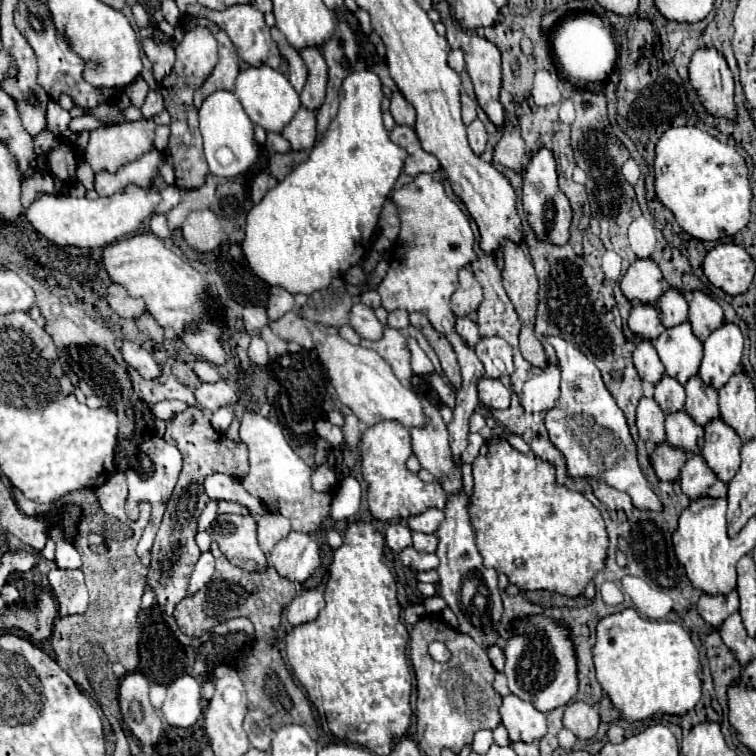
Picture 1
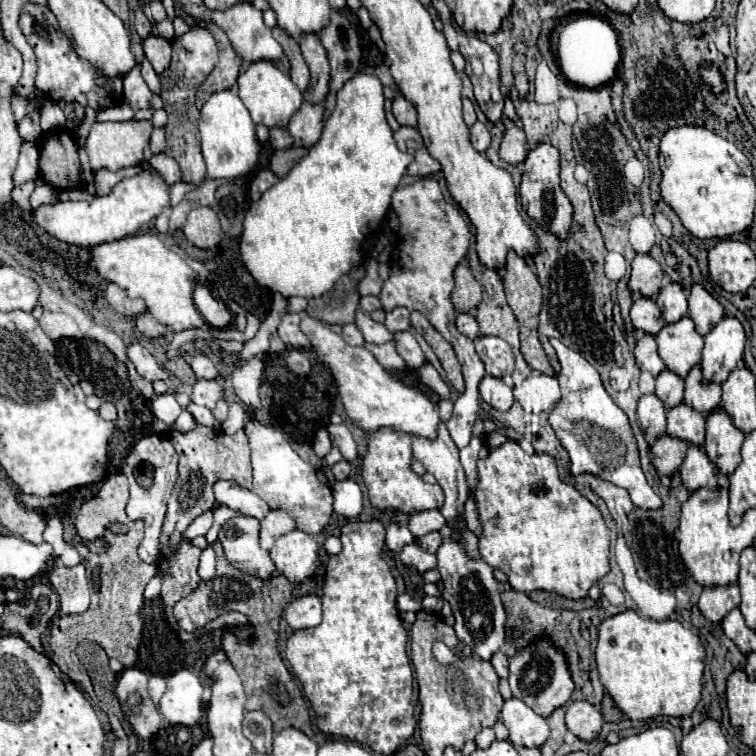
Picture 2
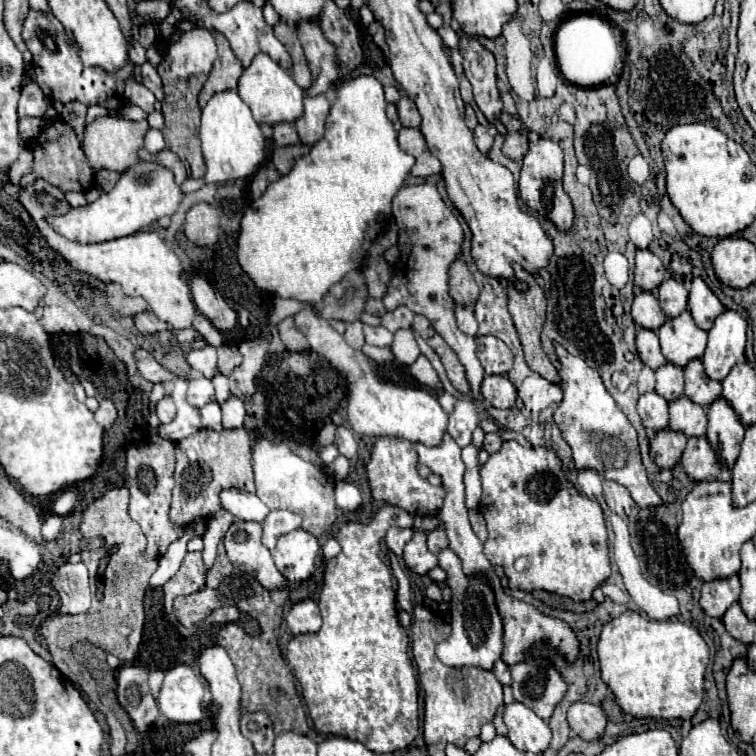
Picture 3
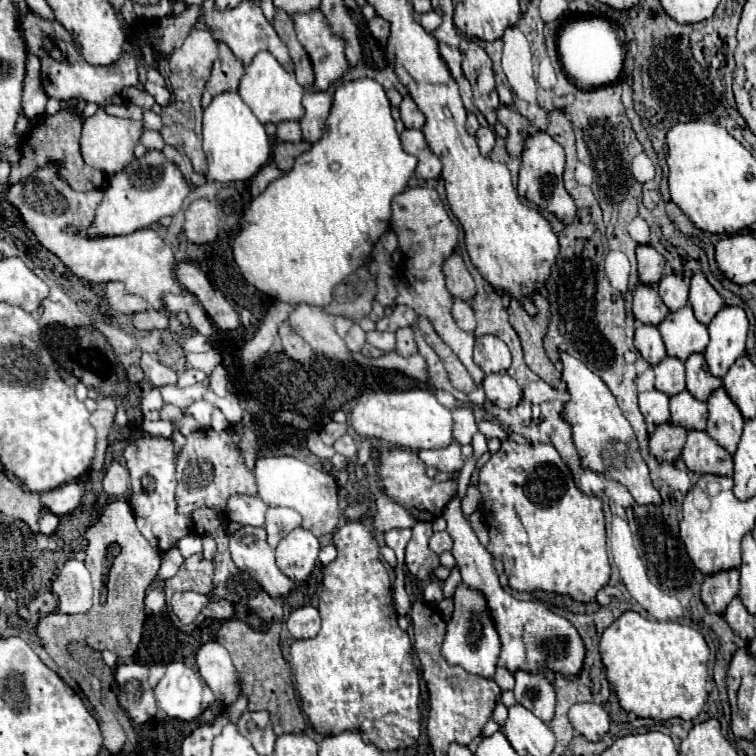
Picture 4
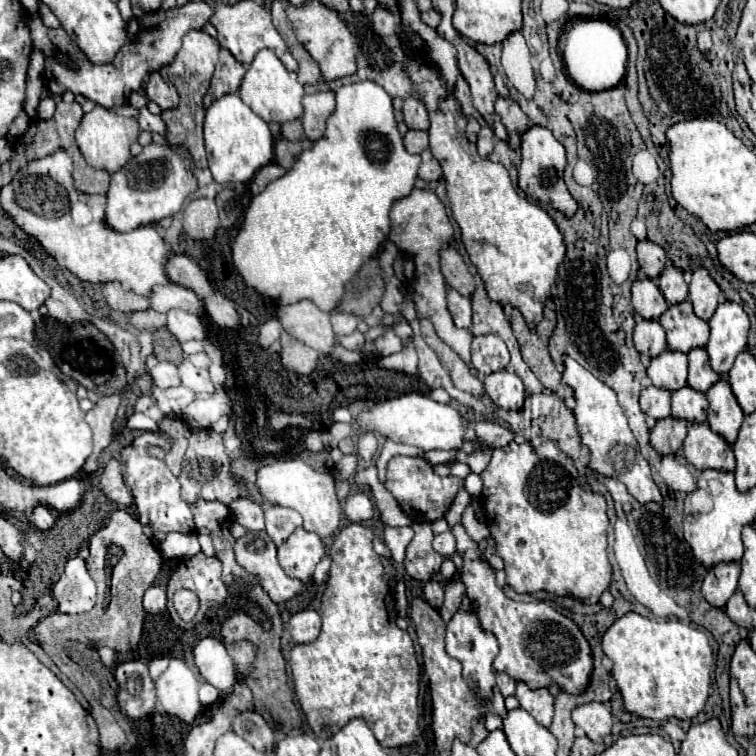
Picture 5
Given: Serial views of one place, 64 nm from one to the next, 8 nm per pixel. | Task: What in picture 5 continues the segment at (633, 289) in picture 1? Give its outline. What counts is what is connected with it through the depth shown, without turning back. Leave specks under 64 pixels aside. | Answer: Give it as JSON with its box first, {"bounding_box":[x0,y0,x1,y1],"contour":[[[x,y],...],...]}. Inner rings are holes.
{"bounding_box":[636,240,666,278],"contour":[[[650,240],[638,242],[636,246],[636,254],[638,254],[638,264],[644,276],[648,278],[658,278],[662,274],[662,270],[666,268],[666,254],[660,246],[656,246]]]}

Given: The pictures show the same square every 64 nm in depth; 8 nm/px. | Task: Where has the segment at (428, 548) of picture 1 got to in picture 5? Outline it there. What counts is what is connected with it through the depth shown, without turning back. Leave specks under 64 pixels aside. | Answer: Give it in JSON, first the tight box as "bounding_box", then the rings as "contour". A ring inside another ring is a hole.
{"bounding_box":[432,530,456,558],"contour":[[[446,530],[446,532],[442,532],[442,534],[436,534],[436,536],[434,536],[434,542],[432,542],[432,548],[434,548],[438,554],[442,554],[444,558],[448,558],[448,556],[452,556],[452,554],[456,552],[456,538],[452,536],[450,530]]]}

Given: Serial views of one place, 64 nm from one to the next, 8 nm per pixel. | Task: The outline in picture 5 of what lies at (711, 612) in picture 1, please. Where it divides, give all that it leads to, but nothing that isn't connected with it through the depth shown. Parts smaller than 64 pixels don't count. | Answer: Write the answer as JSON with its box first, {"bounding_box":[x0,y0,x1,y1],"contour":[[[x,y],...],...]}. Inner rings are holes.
{"bounding_box":[702,562,740,608],"contour":[[[722,562],[710,568],[702,582],[702,594],[706,602],[714,608],[724,608],[728,598],[738,590],[738,576],[740,564],[736,562]]]}

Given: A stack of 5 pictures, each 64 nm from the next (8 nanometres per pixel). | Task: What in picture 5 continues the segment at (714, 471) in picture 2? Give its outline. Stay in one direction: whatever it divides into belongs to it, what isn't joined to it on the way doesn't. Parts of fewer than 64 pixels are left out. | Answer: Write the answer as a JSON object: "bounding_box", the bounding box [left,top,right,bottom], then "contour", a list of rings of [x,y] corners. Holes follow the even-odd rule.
{"bounding_box":[682,424,734,470],"contour":[[[690,424],[688,436],[682,446],[682,454],[696,470],[734,470],[734,452],[732,448],[714,434],[708,424]]]}

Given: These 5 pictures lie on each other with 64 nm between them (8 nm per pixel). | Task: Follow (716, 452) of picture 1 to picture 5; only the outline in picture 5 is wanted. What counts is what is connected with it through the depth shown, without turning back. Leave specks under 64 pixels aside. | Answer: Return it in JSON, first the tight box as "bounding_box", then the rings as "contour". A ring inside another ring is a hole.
{"bounding_box":[706,378,744,446],"contour":[[[720,378],[720,382],[714,384],[706,392],[706,398],[710,402],[710,408],[708,408],[710,430],[720,434],[732,446],[736,442],[738,430],[742,426],[744,412],[738,406],[738,402],[736,402],[736,398],[728,386],[728,380]]]}

